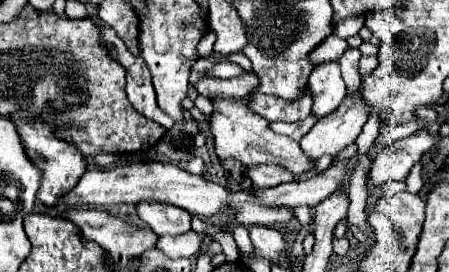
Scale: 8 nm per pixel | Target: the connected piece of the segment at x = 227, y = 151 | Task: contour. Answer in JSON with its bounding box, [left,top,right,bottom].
[211,99,313,175]

